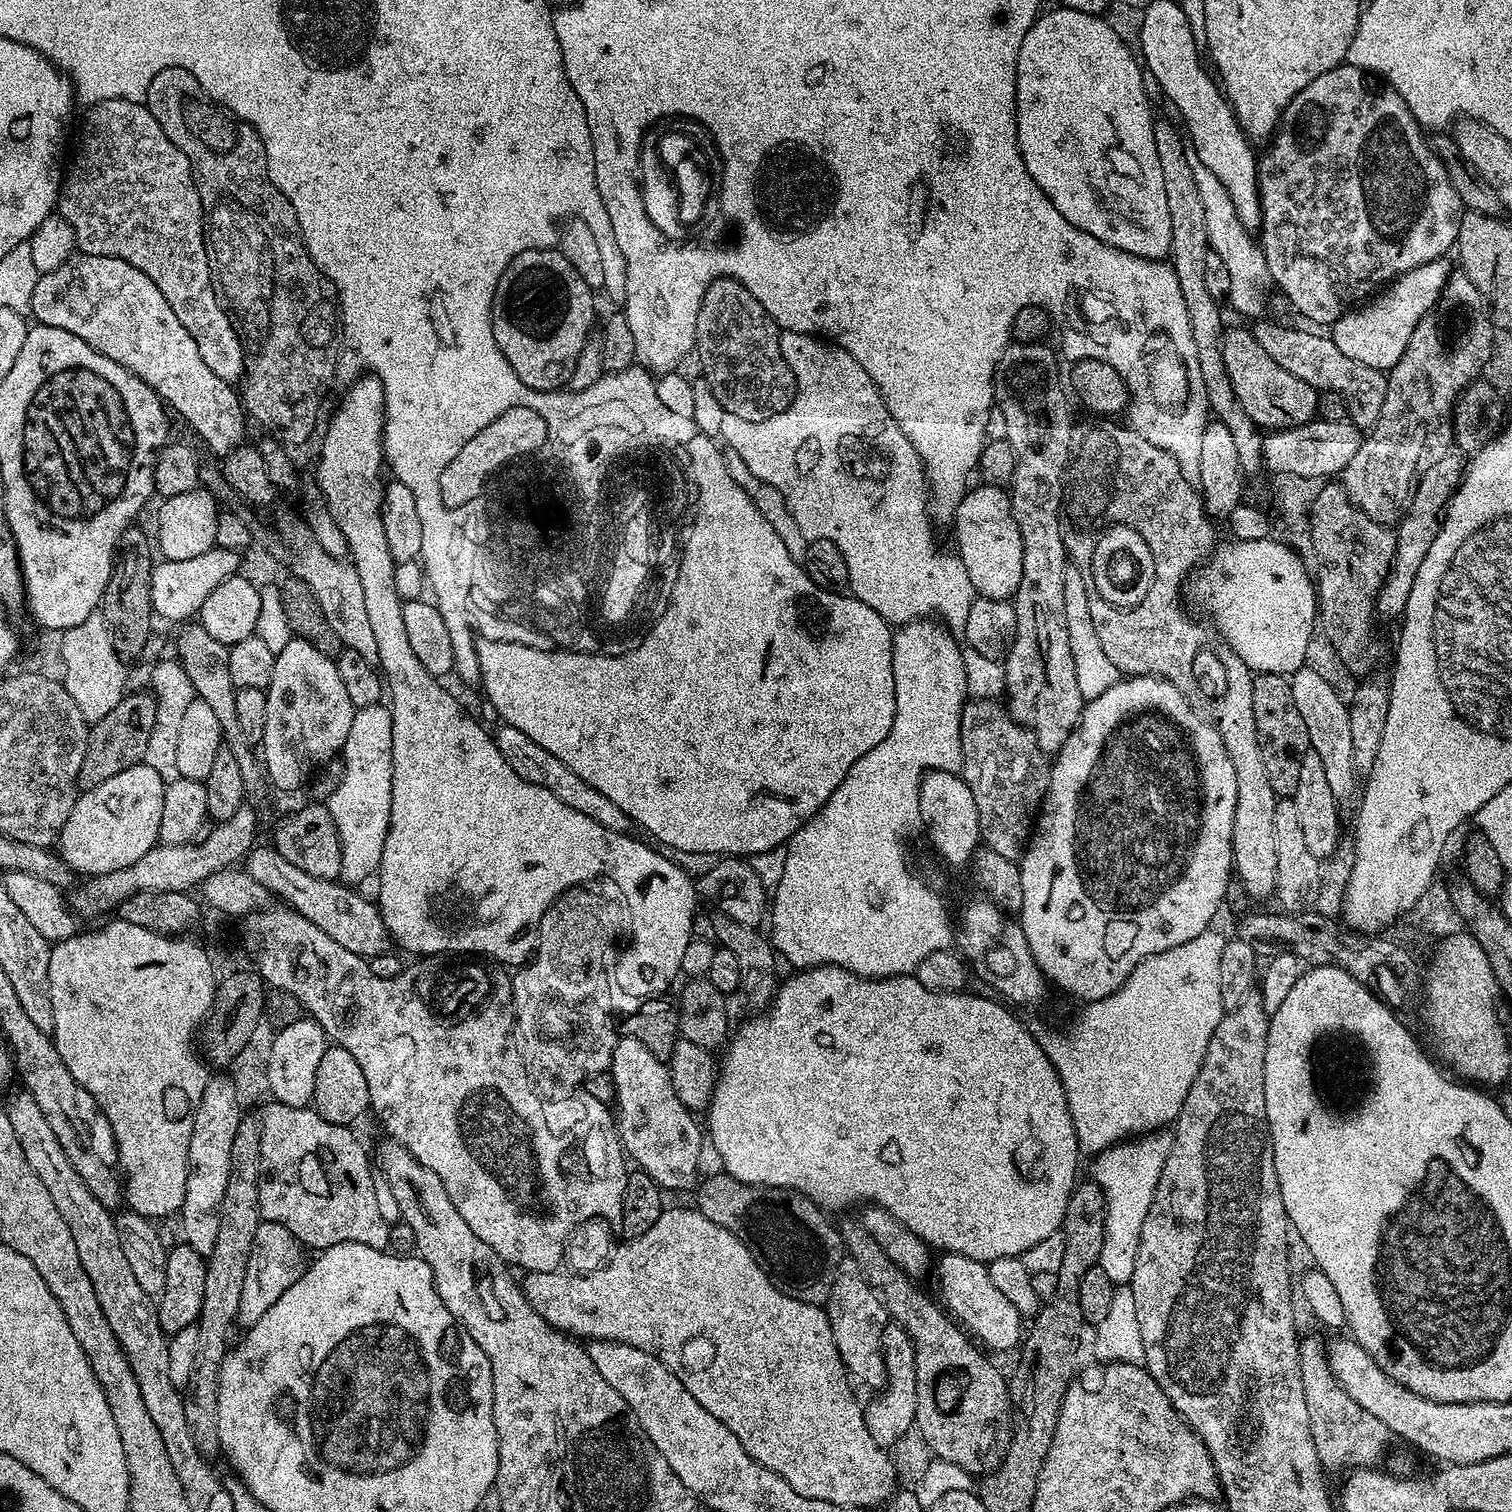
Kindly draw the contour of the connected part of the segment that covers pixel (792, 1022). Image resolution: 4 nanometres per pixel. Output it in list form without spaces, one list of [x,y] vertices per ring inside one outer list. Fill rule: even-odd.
[[[823,964],[817,968],[805,968],[797,971],[796,976],[792,976],[788,981],[781,983],[777,987],[775,996],[772,997],[771,1004],[767,1005],[765,1016],[756,1016],[753,1020],[748,1020],[740,1029],[735,1029],[734,1035],[727,1041],[726,1049],[728,1053],[718,1064],[718,1075],[716,1085],[712,1091],[712,1098],[708,1102],[706,1115],[708,1115],[708,1128],[706,1124],[706,1136],[712,1139],[712,1148],[720,1155],[720,1160],[724,1163],[723,1171],[732,1176],[735,1180],[741,1180],[747,1184],[760,1184],[763,1188],[791,1188],[793,1192],[801,1192],[804,1196],[809,1196],[821,1209],[828,1208],[848,1208],[855,1200],[868,1200],[873,1205],[885,1208],[898,1222],[902,1222],[918,1238],[922,1238],[929,1249],[941,1248],[941,1253],[956,1252],[959,1256],[974,1258],[975,1260],[990,1261],[1007,1256],[1023,1257],[1030,1246],[1042,1242],[1042,1238],[1050,1238],[1050,1234],[1061,1231],[1066,1206],[1070,1202],[1072,1189],[1078,1183],[1076,1177],[1076,1156],[1080,1152],[1080,1143],[1076,1141],[1076,1131],[1074,1122],[1070,1118],[1070,1110],[1066,1102],[1066,1094],[1050,1058],[1042,1050],[1039,1039],[1028,1033],[1028,1028],[1015,1016],[1011,1007],[1005,1006],[999,999],[987,1000],[984,996],[971,996],[968,990],[959,992],[931,992],[918,982],[915,975],[893,976],[891,978],[865,978],[856,976],[844,968],[839,968],[833,964]]]

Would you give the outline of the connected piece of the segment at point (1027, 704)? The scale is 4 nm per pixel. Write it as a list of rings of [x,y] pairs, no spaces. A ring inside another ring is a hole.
[[[1044,342],[1039,344],[1009,343],[996,363],[994,404],[1002,410],[1002,415],[1006,418],[1005,440],[1014,450],[1016,459],[1010,495],[1014,522],[1018,522],[1018,530],[1022,534],[1022,582],[1018,582],[1018,590],[1014,597],[1016,638],[1012,641],[1012,648],[1003,661],[1006,707],[1018,723],[1034,734],[1043,752],[1055,754],[1076,729],[1076,723],[1080,721],[1086,702],[1078,690],[1078,677],[1074,674],[1074,654],[1070,654],[1070,634],[1066,630],[1064,571],[1069,568],[1070,561],[1067,550],[1064,549],[1060,516],[1057,510],[1060,473],[1064,467],[1068,432],[1073,426],[1074,417],[1068,409],[1069,397],[1062,383],[1062,372],[1060,376],[1060,368],[1056,365],[1056,356],[1046,345],[1047,343]]]

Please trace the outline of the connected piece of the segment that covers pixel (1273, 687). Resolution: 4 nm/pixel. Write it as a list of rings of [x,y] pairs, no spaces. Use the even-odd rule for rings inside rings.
[[[1269,672],[1253,675],[1252,697],[1254,698],[1254,726],[1262,750],[1262,762],[1266,765],[1266,778],[1270,778],[1270,790],[1274,790],[1277,797],[1290,798],[1294,790],[1298,790],[1298,777],[1302,774],[1302,758],[1306,758],[1306,754],[1310,751],[1306,722],[1302,722],[1302,714],[1298,714],[1298,706],[1294,703],[1292,681],[1287,676]]]

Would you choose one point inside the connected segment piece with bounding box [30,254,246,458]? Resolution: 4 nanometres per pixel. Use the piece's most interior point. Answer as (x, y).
(112, 306)

